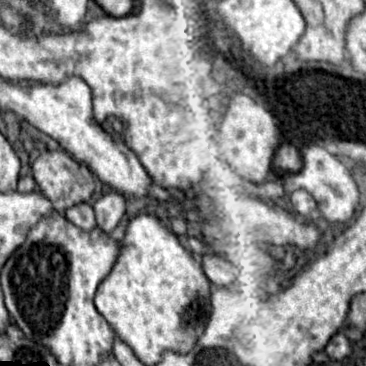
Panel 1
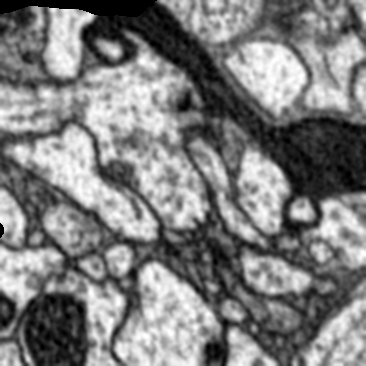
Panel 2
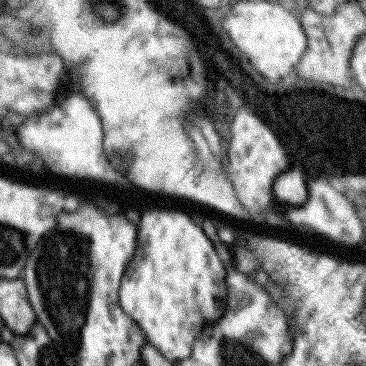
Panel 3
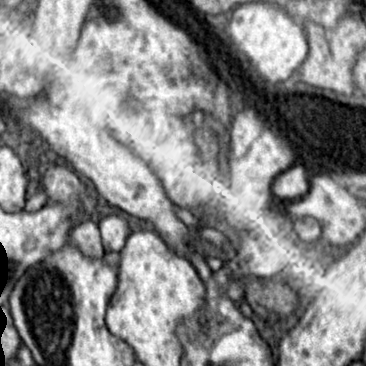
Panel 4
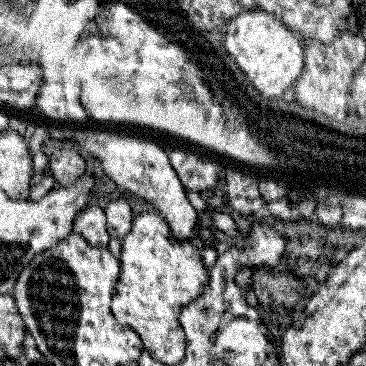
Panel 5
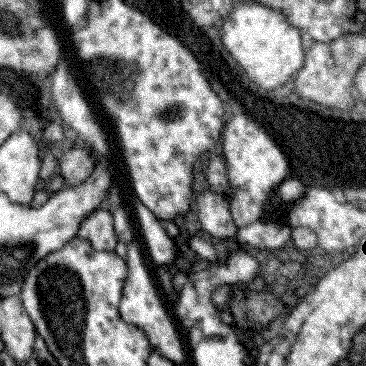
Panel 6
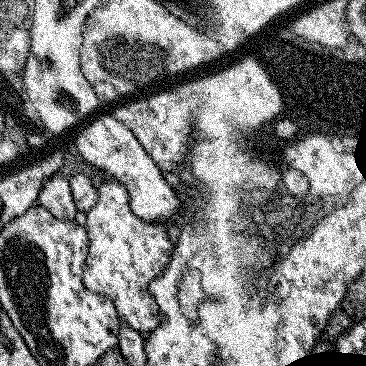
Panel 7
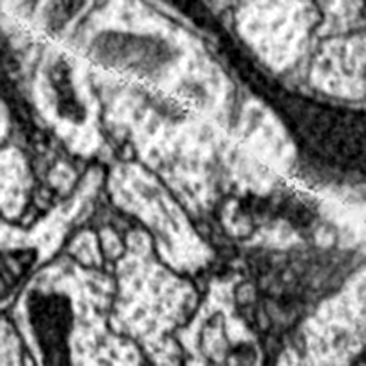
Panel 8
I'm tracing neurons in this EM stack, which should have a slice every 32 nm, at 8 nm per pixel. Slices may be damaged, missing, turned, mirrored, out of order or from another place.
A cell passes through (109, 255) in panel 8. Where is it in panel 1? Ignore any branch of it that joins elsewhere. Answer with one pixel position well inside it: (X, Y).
(110, 210)

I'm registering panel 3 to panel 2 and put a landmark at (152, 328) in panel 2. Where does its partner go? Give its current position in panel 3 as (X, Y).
(159, 270)

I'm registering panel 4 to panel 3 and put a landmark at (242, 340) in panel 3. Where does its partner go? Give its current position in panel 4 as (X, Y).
(227, 364)

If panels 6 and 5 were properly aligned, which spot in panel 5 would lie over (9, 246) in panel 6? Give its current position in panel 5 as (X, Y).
(7, 242)

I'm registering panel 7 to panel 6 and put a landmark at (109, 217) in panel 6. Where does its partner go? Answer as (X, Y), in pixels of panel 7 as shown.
(66, 183)

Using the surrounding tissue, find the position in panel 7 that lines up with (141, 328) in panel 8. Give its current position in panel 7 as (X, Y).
(116, 284)

